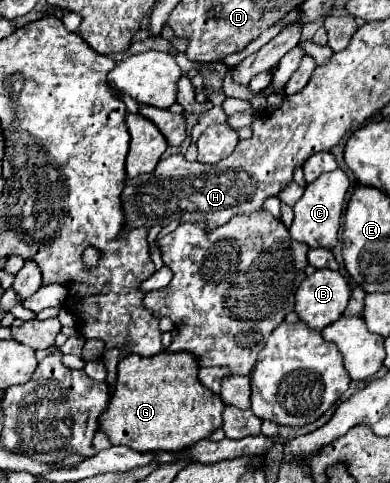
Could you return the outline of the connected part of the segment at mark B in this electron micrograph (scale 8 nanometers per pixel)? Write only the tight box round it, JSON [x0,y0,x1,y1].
[296,268,350,330]

